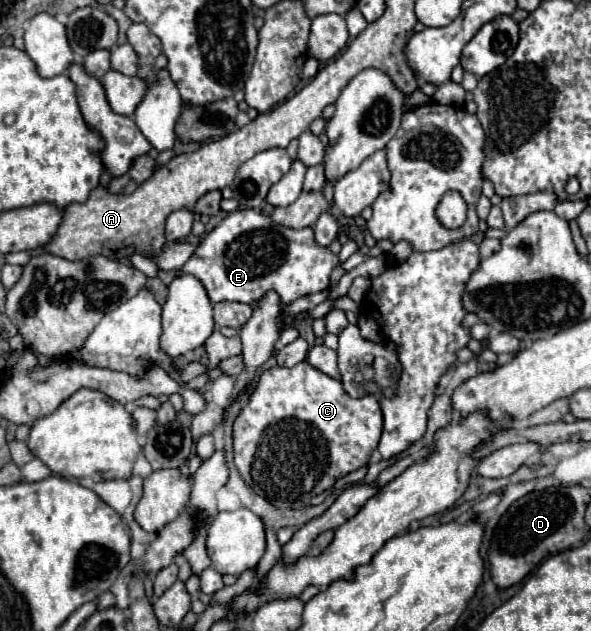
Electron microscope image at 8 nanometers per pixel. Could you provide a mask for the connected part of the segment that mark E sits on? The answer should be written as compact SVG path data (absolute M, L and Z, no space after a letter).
M236 210L202 240L180 272L196 276L204 284L212 304L224 300L252 304L268 290L276 290L282 302L290 304L296 298L326 290L330 274L338 264L336 254L314 242L312 228L290 230L278 226L262 212Z

